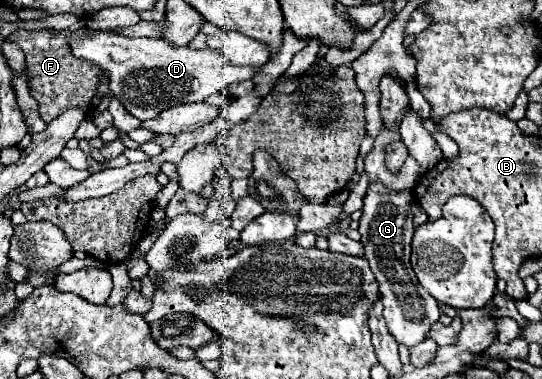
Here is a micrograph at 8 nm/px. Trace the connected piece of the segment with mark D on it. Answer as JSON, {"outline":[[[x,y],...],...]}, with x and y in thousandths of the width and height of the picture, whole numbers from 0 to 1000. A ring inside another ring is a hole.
{"outline":[[[155,74],[144,84],[118,84],[129,106],[133,142],[199,185],[207,201],[203,237],[229,274],[229,285],[258,317],[288,311],[317,280],[376,269],[424,216],[469,211],[469,201],[480,195],[480,179],[424,169],[406,132],[354,132],[347,121],[321,121],[317,111],[292,100],[232,100],[207,84],[166,84],[170,95],[155,95],[155,84]]]}

